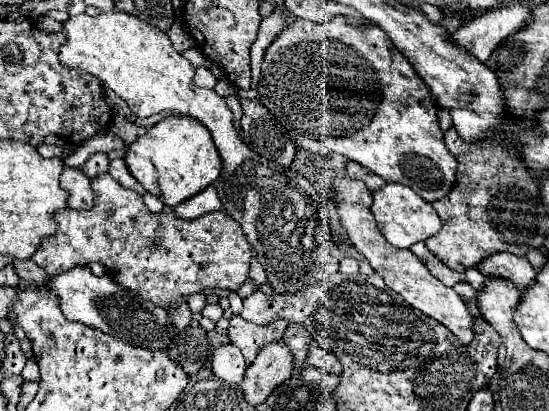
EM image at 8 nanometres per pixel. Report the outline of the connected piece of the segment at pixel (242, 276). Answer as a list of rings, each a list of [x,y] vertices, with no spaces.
[[[110,174],[92,178],[94,188],[94,206],[92,210],[72,210],[56,214],[58,232],[40,246],[40,250],[32,256],[32,260],[46,270],[46,274],[64,272],[76,266],[84,266],[90,262],[100,262],[106,266],[108,276],[120,286],[140,294],[144,300],[162,306],[170,318],[174,328],[182,330],[190,324],[192,312],[188,308],[188,296],[204,292],[206,288],[222,288],[222,290],[238,290],[248,280],[252,246],[244,238],[244,232],[232,216],[226,212],[210,212],[194,220],[174,218],[174,210],[164,206],[160,214],[154,214],[146,208],[142,196],[130,188],[118,184]]]

